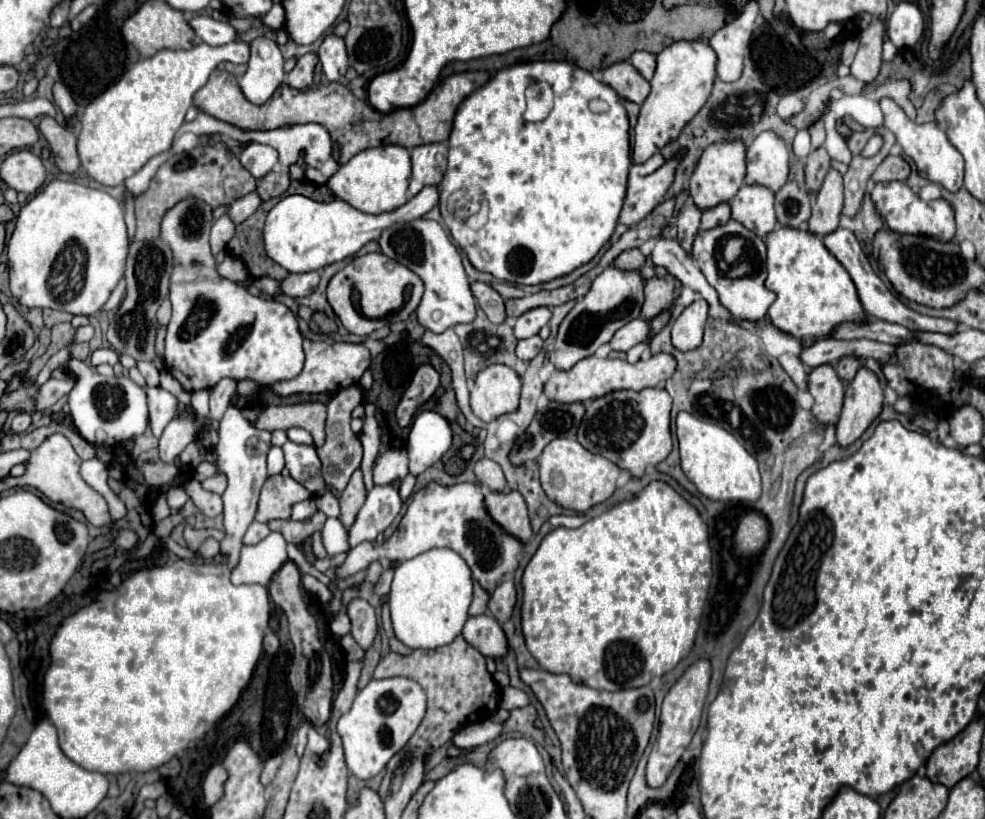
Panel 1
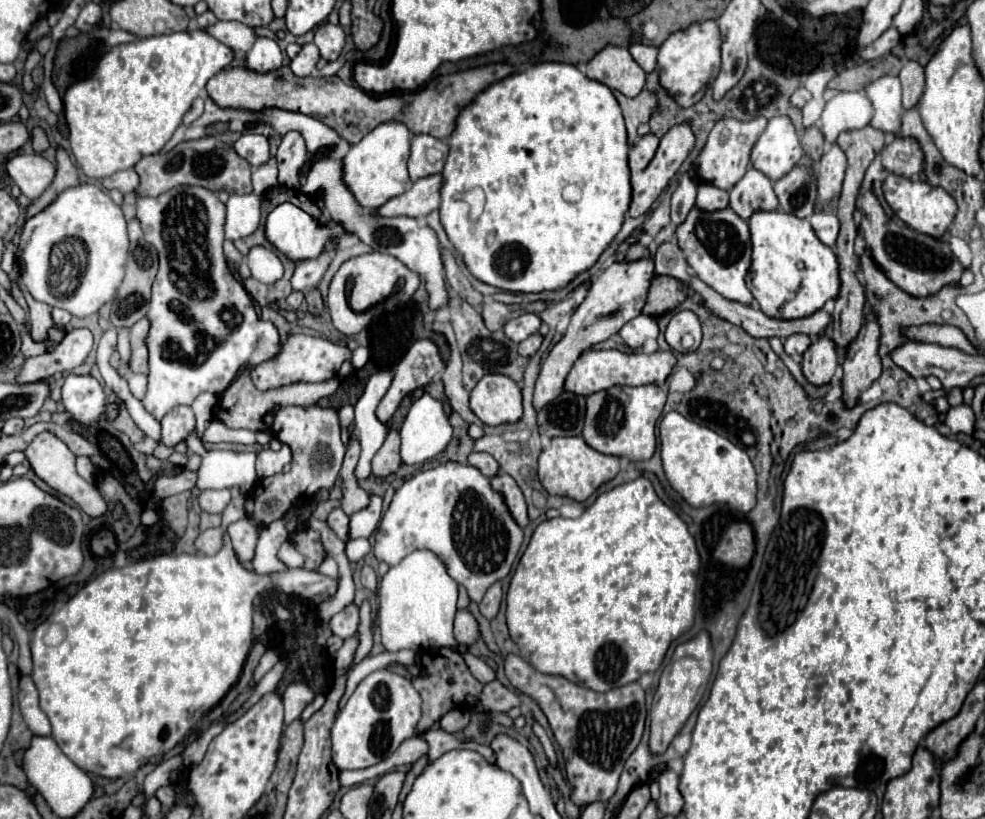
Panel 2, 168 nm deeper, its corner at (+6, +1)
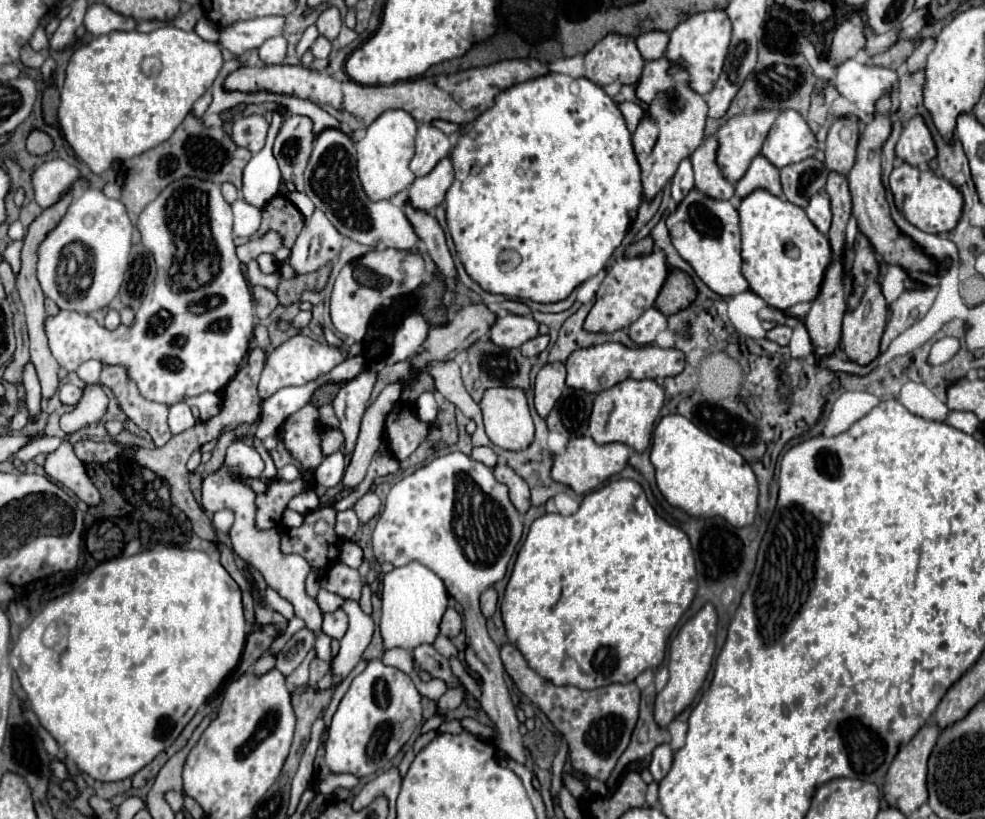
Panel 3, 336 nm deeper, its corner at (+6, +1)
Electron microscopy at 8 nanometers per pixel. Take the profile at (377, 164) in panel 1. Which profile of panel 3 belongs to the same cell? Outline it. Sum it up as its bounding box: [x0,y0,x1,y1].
[357,109,417,201]

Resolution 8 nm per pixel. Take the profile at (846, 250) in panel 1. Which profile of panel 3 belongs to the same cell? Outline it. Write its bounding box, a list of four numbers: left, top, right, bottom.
[805,195,831,233]

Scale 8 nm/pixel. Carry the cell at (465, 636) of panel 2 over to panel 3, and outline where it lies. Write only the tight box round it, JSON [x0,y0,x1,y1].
[441,607,463,637]

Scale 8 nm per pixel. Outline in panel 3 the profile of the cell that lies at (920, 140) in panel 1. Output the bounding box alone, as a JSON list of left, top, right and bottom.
[837,59,897,115]

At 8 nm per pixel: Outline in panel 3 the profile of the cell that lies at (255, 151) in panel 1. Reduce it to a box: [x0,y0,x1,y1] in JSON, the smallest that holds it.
[233,115,269,153]

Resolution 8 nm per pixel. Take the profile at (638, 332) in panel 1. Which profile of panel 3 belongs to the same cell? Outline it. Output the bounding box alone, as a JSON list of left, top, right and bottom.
[629,307,667,345]

